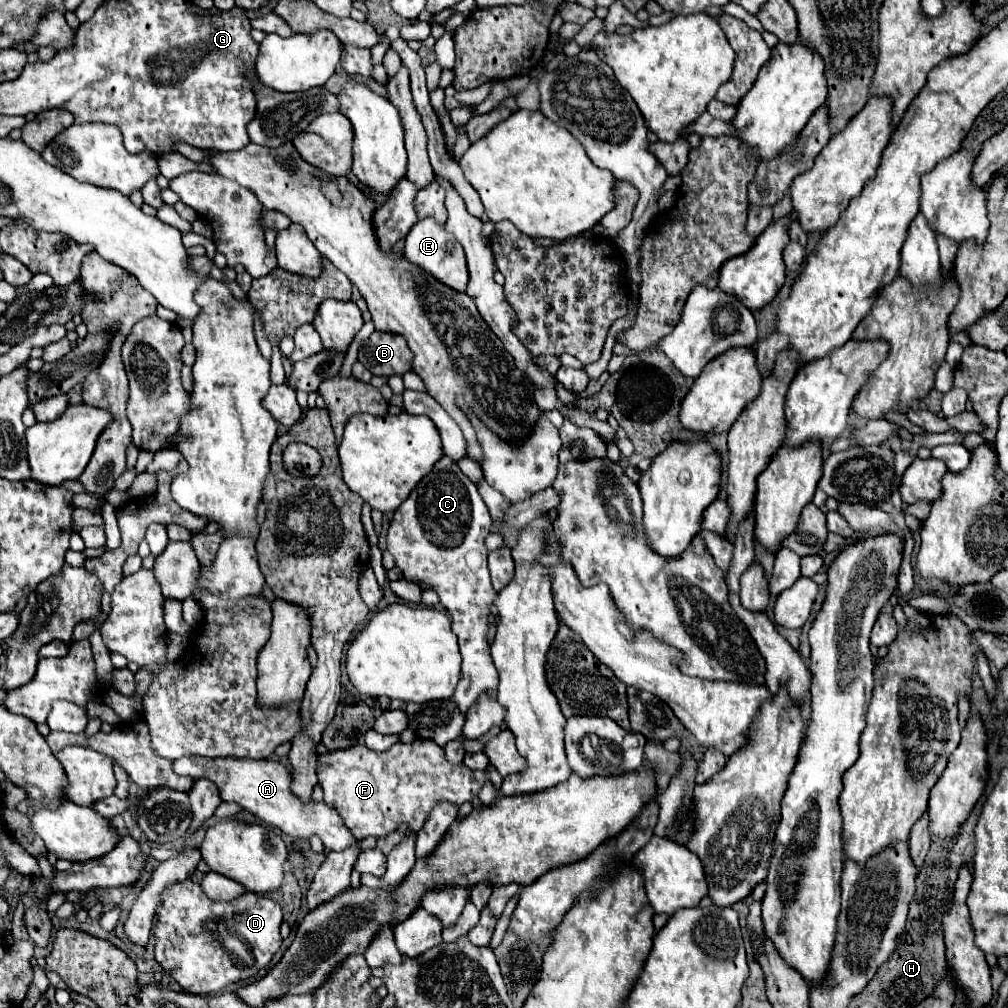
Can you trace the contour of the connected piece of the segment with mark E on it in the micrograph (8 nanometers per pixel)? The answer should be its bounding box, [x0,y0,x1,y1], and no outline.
[403,219,469,293]

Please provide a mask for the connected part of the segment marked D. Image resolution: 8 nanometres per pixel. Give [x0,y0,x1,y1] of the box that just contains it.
[155,879,283,995]

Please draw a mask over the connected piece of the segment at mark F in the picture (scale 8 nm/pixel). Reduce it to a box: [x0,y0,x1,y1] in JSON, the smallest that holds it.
[317,741,487,839]

